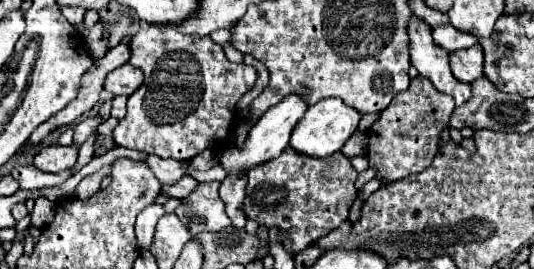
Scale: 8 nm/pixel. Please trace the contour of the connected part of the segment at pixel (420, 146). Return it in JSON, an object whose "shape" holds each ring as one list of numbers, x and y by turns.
{"shape":[[415,76,409,90,397,94,397,98,393,98,393,106,387,106,367,130,369,166,375,168,377,176,387,184,425,170,439,150,439,132,449,124,453,108,453,98,435,90,429,78]]}

